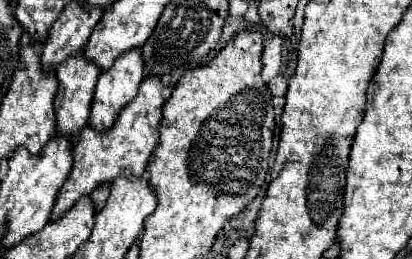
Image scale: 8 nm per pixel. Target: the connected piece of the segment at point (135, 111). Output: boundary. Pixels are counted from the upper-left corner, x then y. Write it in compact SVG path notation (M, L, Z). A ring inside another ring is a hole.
M146 75L140 83L138 95L128 103L116 123L106 131L96 131L92 125L86 125L74 145L74 167L68 175L64 187L58 193L56 205L52 209L52 219L58 219L68 211L82 195L90 195L98 185L110 183L118 173L130 169L132 175L142 177L148 165L148 159L158 143L158 127L162 117L162 105L166 103L166 87L160 83L158 75Z

